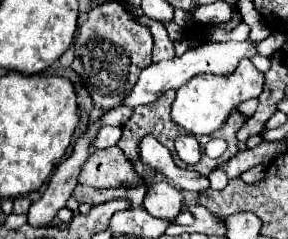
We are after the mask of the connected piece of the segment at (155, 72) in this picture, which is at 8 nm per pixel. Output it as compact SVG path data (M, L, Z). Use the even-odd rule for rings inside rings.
M247 39L247 41L223 41L223 43L203 43L195 49L189 49L185 55L175 57L171 61L159 61L159 63L151 63L147 69L143 69L143 73L139 75L139 81L135 83L135 89L125 97L123 105L147 105L157 101L167 89L179 89L181 85L185 85L189 81L189 77L195 77L199 73L213 73L213 75L229 75L237 69L239 61L243 57L253 59L257 53L257 43Z

